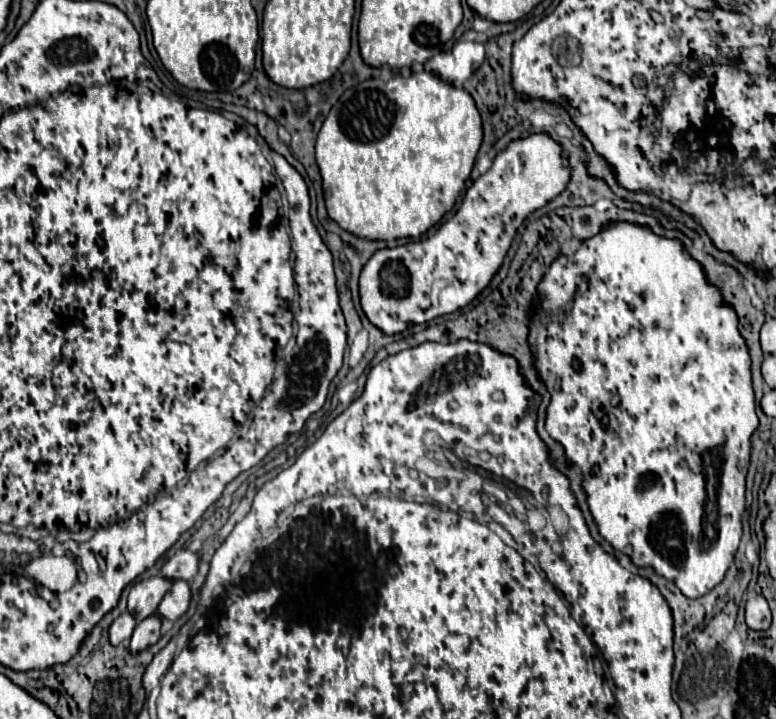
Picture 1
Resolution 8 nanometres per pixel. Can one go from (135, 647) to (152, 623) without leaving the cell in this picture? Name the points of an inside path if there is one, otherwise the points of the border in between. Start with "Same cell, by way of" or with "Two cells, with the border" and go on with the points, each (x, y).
Same cell, by way of (136, 642)

